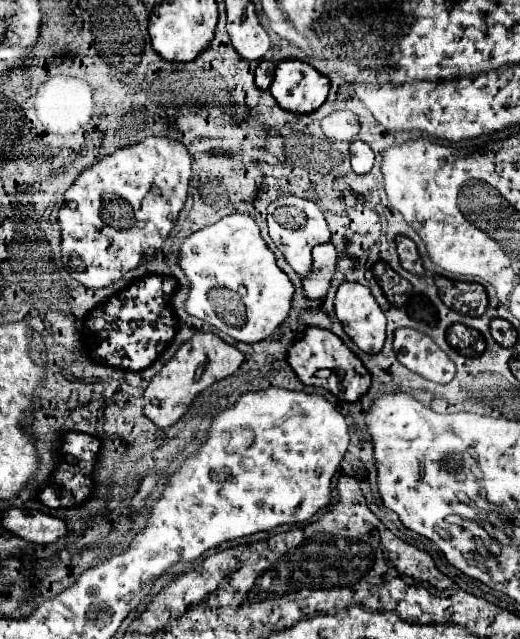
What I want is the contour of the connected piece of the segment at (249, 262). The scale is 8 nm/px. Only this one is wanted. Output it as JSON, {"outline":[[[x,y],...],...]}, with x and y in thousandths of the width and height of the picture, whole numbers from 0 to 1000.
{"outline":[[[462,333],[427,340],[419,349],[369,365],[346,383],[346,399],[346,418],[369,449],[358,471],[365,493],[465,537],[519,527],[554,499],[565,446],[531,415],[531,402],[500,371],[485,340]]]}

